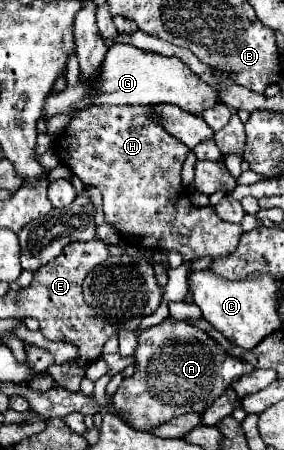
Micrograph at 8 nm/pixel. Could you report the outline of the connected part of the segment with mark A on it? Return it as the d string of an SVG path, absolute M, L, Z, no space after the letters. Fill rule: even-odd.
M166 319L142 331L136 347L136 373L124 379L112 395L114 407L126 423L140 431L154 429L184 413L202 413L228 389L228 381L222 377L224 359L224 349L204 331L186 321Z

